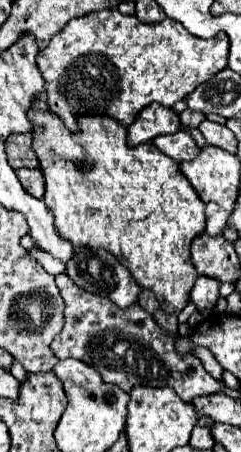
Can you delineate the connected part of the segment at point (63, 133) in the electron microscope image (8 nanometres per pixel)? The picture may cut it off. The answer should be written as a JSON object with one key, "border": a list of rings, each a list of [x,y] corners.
{"border":[[[37,100],[27,114],[33,122],[33,150],[45,176],[45,204],[55,216],[55,230],[73,246],[105,248],[135,278],[141,288],[155,294],[165,314],[179,314],[189,304],[189,292],[197,270],[189,256],[191,242],[205,232],[205,210],[193,186],[181,174],[179,164],[157,150],[151,142],[135,148],[127,146],[127,128],[113,118],[79,118],[79,132],[69,132],[49,110],[45,100]]]}

